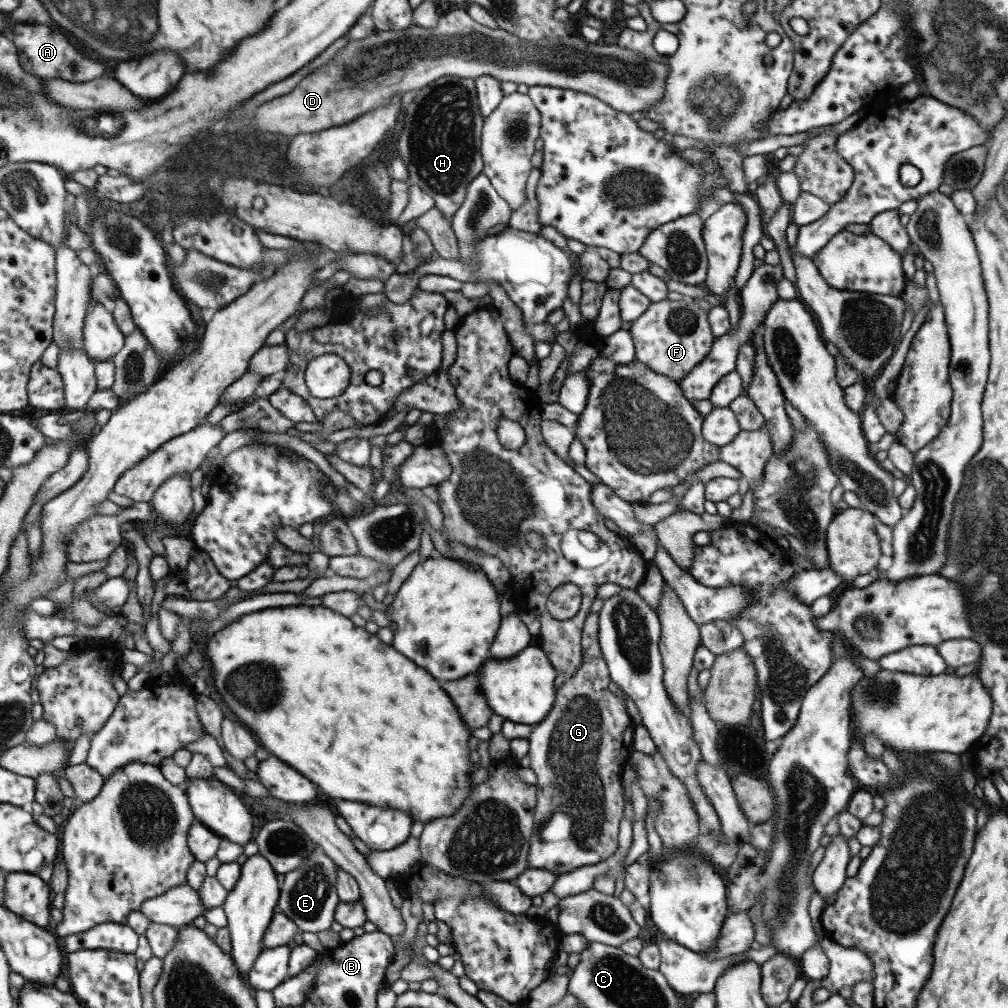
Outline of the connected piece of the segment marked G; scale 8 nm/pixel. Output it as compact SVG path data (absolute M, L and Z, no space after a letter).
M589 613L585 618L582 625L581 634L581 663L577 667L575 673L565 678L563 684L557 688L555 692L555 703L551 706L549 714L533 725L533 730L529 734L528 740L528 756L529 756L529 768L533 770L533 774L536 776L535 786L537 788L537 800L535 807L533 807L533 835L530 837L530 843L528 848L527 864L530 868L543 868L547 872L555 872L560 875L563 873L571 872L573 868L579 868L579 866L585 866L589 864L597 864L602 860L605 860L608 856L611 856L615 849L618 847L618 827L622 817L623 804L625 800L622 796L622 786L620 781L620 773L625 764L632 758L634 751L632 746L632 732L634 724L631 722L631 718L627 715L625 710L624 700L617 697L613 692L609 692L607 686L610 678L607 672L607 665L601 656L599 645L597 644L597 629L598 629L598 614Z

